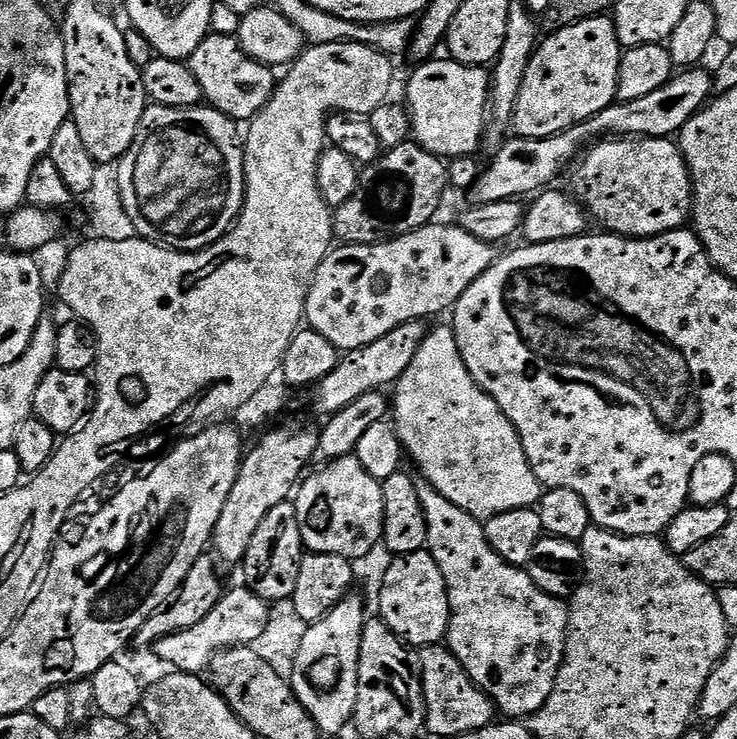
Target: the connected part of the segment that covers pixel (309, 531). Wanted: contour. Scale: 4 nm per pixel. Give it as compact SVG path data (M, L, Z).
M355 454L338 456L315 470L317 472L313 476L308 474L303 477L294 496L303 547L308 552L338 554L347 560L359 562L363 556L368 556L375 550L376 544L378 548L384 534L384 499L381 481L375 480L370 474L366 474L366 470L362 470L362 462L358 462Z

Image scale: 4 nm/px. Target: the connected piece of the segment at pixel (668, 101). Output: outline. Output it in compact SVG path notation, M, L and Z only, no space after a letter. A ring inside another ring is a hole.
M693 66L673 75L666 86L645 94L642 98L620 100L609 108L594 114L582 124L575 124L556 136L539 140L517 135L516 140L508 140L496 152L496 157L481 171L476 183L470 189L471 203L493 204L503 200L520 200L531 194L547 189L552 179L581 155L585 146L601 138L672 138L694 118L701 108L709 103L714 92L714 76L711 71L703 72L703 67Z

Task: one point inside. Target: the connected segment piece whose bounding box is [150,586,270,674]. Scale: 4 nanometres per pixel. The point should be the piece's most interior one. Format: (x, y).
(239, 618)

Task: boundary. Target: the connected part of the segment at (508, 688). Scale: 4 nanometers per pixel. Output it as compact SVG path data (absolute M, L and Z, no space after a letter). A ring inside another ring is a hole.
M420 478L416 480L416 489L418 490L418 498L422 502L422 510L426 514L426 526L428 527L428 543L427 551L431 552L434 562L438 562L438 570L442 570L444 581L448 587L448 634L446 637L447 647L456 655L458 662L466 670L466 674L471 678L477 686L491 698L493 705L497 709L500 708L505 712L508 718L531 718L540 711L540 708L548 701L550 694L556 685L556 679L560 673L560 668L564 664L564 651L568 645L568 618L570 608L561 597L551 596L542 591L542 589L532 581L527 571L523 567L506 562L499 556L490 546L490 542L484 533L484 524L479 520L475 520L470 514L466 514L466 510L462 510L458 506L454 506L454 502L450 502L442 494L438 494L438 490L434 490L427 480Z

